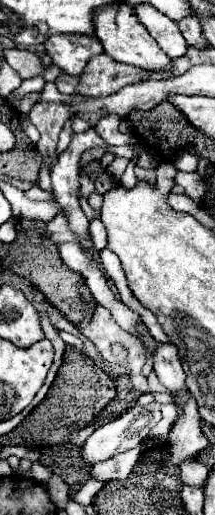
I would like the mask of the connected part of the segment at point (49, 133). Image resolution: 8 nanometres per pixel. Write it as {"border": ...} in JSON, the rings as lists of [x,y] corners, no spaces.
{"border":[[[37,103],[31,109],[29,121],[41,133],[41,141],[37,143],[37,151],[41,151],[43,161],[47,165],[51,165],[51,159],[57,157],[57,153],[55,153],[57,137],[59,137],[63,125],[67,123],[67,119],[71,119],[73,115],[75,115],[75,111],[65,103]]]}

